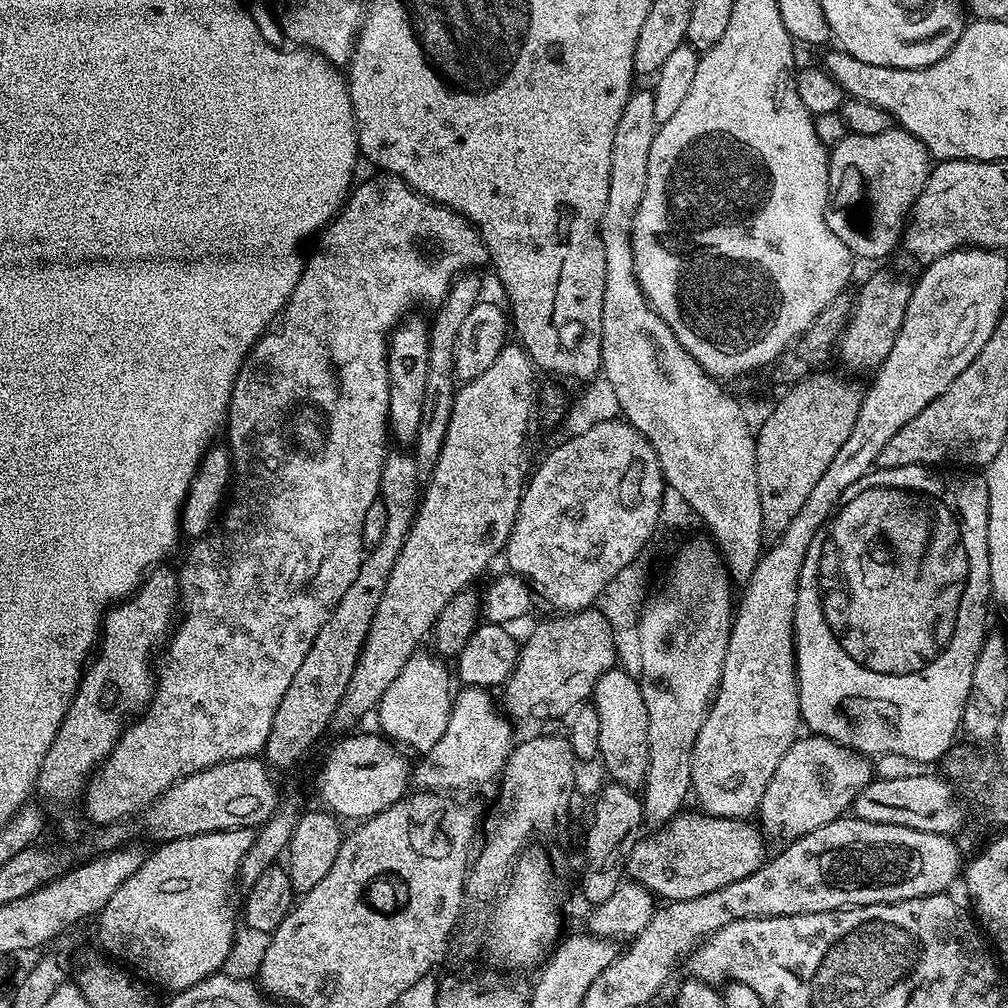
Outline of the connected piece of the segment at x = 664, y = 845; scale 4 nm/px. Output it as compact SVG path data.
M688 811L677 812L652 836L637 840L625 864L627 875L659 899L689 900L722 890L722 886L754 874L766 862L766 840L755 823Z

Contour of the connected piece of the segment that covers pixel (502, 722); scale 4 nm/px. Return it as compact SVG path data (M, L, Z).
M471 686L461 687L455 693L446 731L438 742L434 742L432 749L419 757L420 765L417 768L415 765L414 784L417 789L452 794L455 788L495 781L503 773L504 763L514 747L514 724L498 707L497 701L496 704L492 701L492 695L487 688Z

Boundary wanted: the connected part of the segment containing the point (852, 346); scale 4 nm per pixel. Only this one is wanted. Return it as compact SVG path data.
M876 272L860 288L848 321L842 324L843 332L838 345L838 358L852 372L875 373L880 363L894 347L894 338L902 330L902 318L906 318L906 306L910 302L912 284L899 280L888 272Z

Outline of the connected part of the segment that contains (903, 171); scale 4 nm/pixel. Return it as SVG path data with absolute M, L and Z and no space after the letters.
M899 126L887 128L882 134L874 134L873 136L853 136L851 134L845 136L842 142L838 142L836 148L831 149L828 158L828 198L830 201L828 225L830 226L830 230L849 250L851 250L853 257L860 259L861 256L864 260L880 260L883 256L890 255L901 243L902 233L908 214L911 212L914 202L918 198L918 194L922 194L922 186L926 182L929 171L930 157L926 150L926 146L918 138L914 138L914 134L904 131L904 129Z

